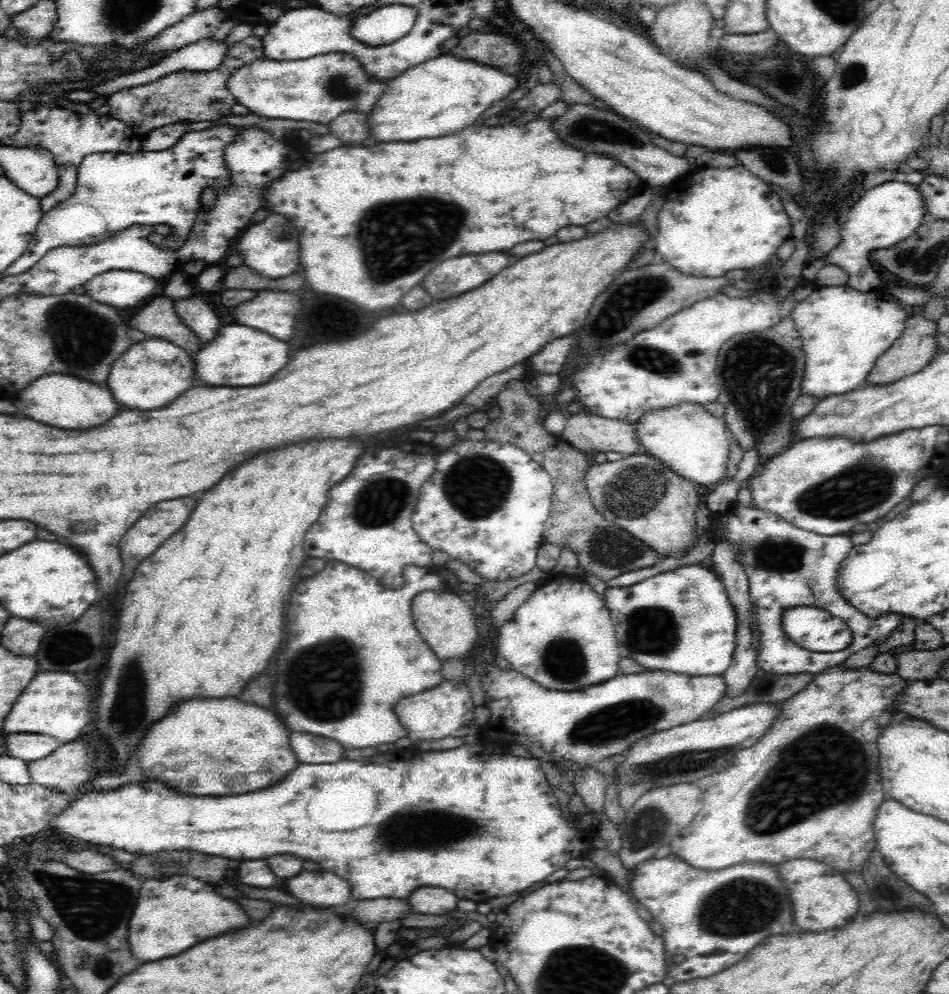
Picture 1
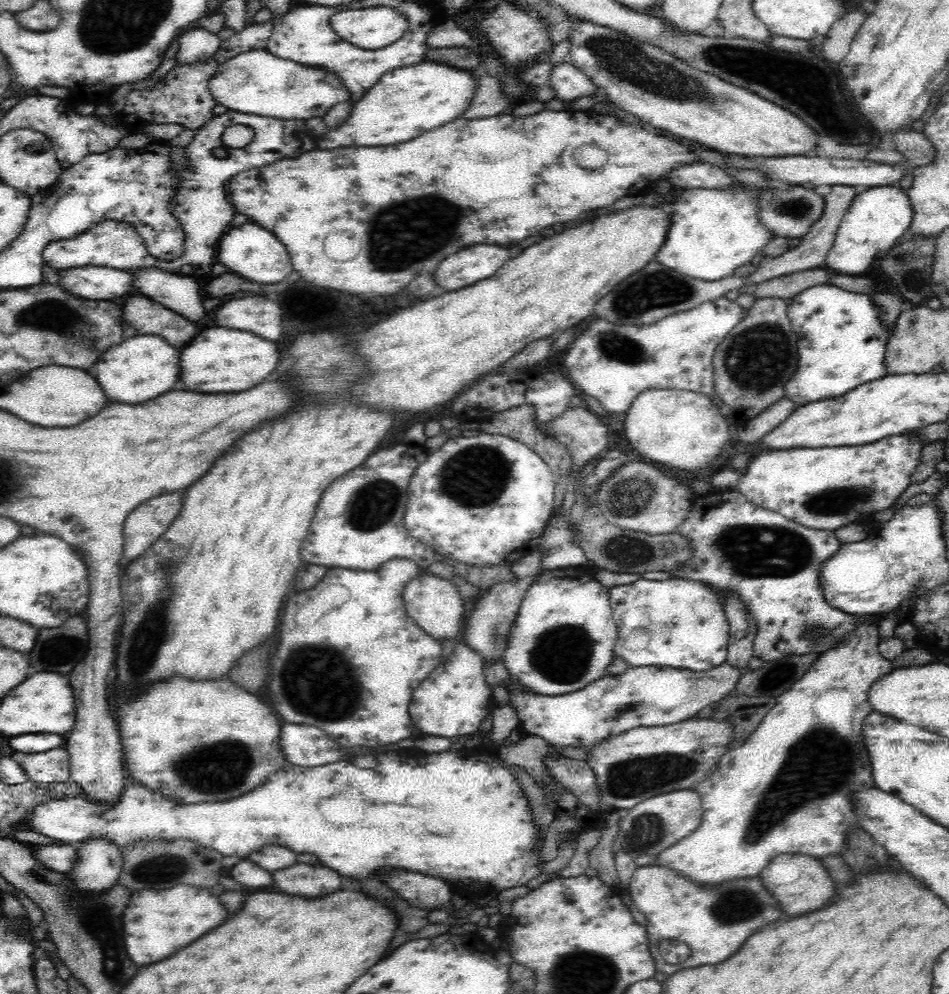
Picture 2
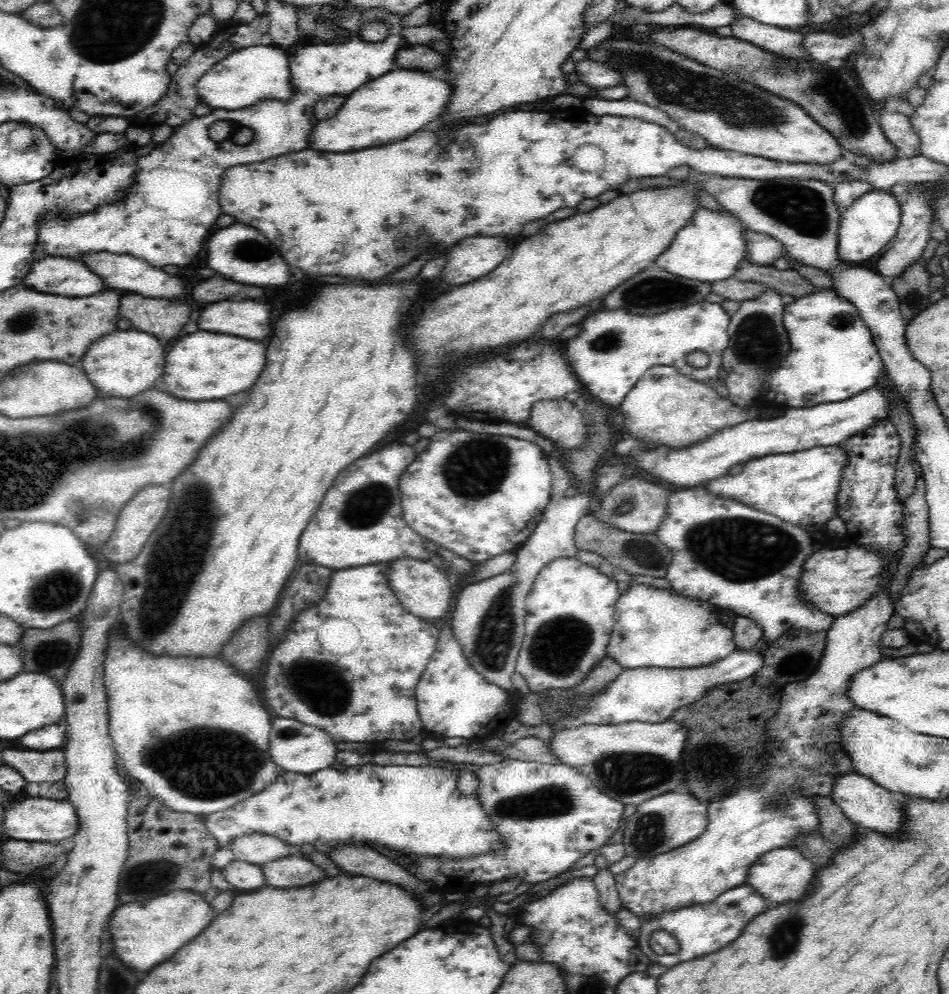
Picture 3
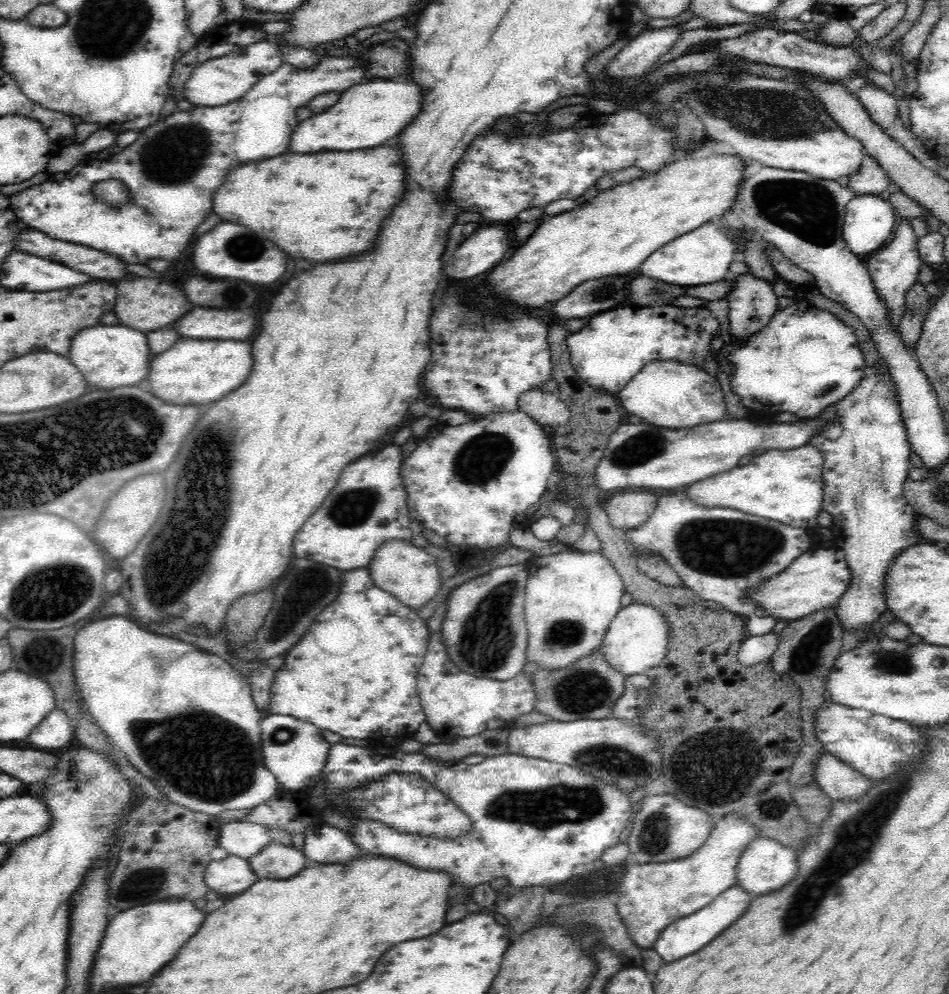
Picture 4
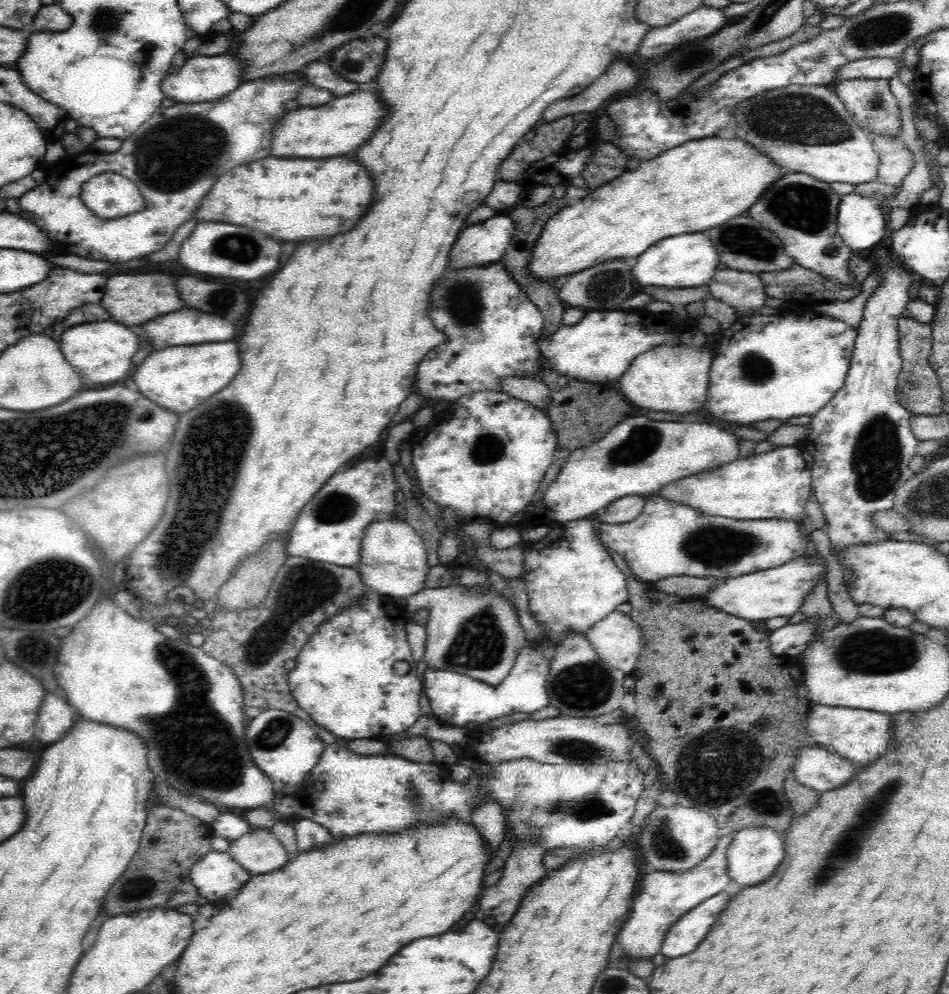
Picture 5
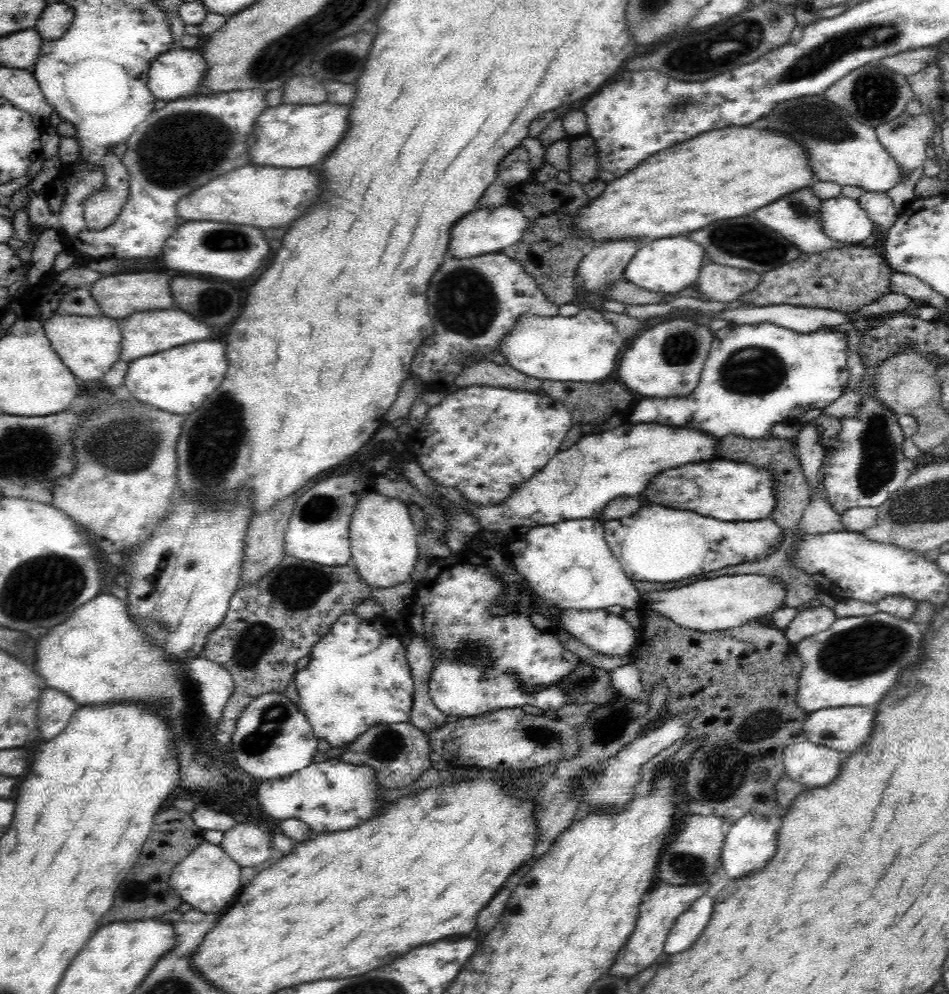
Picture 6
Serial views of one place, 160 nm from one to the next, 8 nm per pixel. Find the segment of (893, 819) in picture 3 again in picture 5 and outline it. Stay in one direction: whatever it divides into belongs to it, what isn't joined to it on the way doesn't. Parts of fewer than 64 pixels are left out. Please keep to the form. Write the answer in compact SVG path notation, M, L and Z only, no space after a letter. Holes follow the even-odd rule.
M824 747L800 750L793 766L796 780L820 794L843 787L857 772L852 762Z

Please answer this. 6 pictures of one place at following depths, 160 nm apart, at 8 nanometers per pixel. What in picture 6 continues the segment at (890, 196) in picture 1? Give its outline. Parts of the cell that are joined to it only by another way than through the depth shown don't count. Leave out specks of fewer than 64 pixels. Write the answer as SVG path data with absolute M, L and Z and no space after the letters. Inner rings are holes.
M843 194L823 200L821 221L826 236L850 245L861 246L874 230L874 224L859 200Z

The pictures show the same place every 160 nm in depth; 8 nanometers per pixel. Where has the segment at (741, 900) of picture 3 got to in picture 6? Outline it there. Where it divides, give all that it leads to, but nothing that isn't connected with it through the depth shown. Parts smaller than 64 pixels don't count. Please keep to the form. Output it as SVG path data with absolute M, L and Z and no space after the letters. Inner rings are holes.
M700 896L688 910L685 910L676 920L674 928L670 930L664 952L678 954L688 950L696 942L696 938L702 934L704 926L708 924L712 916L712 906L714 906L714 898Z

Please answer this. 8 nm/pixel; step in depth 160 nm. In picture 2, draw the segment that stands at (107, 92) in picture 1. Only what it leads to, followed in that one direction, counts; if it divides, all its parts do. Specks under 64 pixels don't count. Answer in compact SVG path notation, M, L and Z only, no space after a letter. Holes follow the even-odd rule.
M197 28L184 33L178 38L179 47L174 59L175 66L190 66L198 62L208 62L216 56L220 48L220 38L216 33L206 29Z

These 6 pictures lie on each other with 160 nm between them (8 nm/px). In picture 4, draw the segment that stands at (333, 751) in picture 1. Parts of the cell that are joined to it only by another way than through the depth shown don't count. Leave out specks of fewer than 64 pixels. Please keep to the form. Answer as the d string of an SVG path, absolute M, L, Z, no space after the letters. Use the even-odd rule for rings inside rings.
M266 714L261 720L263 759L268 770L274 773L279 786L288 790L314 788L321 782L321 772L328 760L330 744L320 736L318 728L300 722L292 716Z

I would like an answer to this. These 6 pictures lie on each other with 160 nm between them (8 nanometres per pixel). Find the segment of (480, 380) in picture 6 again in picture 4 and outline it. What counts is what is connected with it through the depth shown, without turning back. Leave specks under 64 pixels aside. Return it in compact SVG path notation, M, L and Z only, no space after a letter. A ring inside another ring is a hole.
M532 389L524 391L518 399L519 410L532 417L541 427L561 427L568 424L571 412L568 405L557 395Z

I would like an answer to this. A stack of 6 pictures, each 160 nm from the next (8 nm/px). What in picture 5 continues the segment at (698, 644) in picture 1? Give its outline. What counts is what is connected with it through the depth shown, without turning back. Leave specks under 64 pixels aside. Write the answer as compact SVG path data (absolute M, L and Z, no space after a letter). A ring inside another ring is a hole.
M612 611L588 629L585 637L602 661L621 670L626 677L635 671L645 640L639 624L628 614Z

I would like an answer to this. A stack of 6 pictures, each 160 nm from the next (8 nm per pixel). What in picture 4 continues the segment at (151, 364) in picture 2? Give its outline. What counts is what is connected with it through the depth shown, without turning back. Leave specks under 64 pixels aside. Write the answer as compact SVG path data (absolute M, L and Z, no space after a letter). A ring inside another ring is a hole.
M100 325L81 330L72 339L68 357L84 375L87 384L106 390L146 384L146 376L150 370L150 348L146 333L123 325Z

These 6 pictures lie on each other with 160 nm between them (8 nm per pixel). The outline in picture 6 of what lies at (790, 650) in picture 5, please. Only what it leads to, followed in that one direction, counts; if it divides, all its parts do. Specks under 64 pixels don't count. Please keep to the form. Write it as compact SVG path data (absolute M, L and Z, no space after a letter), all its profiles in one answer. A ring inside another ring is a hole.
M819 603L799 610L794 620L782 631L786 641L795 646L805 638L828 630L836 619L832 609Z

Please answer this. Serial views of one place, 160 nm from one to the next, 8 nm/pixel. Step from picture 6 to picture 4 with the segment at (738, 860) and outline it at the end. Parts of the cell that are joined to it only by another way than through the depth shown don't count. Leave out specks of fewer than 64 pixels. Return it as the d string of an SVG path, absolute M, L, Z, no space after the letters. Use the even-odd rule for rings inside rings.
M768 836L760 837L752 841L748 845L748 848L744 849L742 856L739 858L736 869L738 884L746 892L752 892L756 896L770 894L770 892L782 888L784 884L788 884L794 878L794 874L798 872L796 858L796 849L786 847L778 841L768 838Z

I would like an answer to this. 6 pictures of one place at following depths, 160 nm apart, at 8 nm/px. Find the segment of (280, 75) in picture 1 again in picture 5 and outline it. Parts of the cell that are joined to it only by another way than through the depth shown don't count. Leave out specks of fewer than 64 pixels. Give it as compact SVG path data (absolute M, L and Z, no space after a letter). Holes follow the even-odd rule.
M232 55L196 56L186 59L177 74L167 76L161 89L165 98L174 98L178 102L212 102L224 98L246 82L244 79L244 61Z

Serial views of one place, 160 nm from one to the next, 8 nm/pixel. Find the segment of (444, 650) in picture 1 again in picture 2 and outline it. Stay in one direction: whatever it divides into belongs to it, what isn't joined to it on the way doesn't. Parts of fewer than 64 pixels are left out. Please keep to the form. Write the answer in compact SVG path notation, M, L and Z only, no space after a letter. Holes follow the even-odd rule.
M423 571L411 580L410 584L404 588L404 604L408 616L415 621L416 625L430 635L436 642L440 640L456 640L457 637L464 634L465 622L464 600L456 586L446 579L430 575Z

